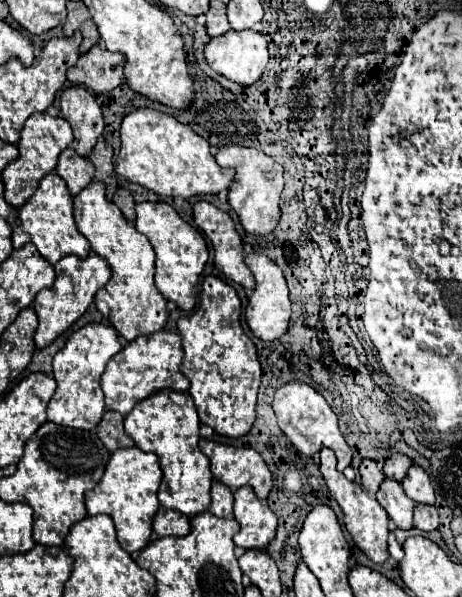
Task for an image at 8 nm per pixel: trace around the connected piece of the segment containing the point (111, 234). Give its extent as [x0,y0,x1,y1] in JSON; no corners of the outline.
[74,179,168,341]

